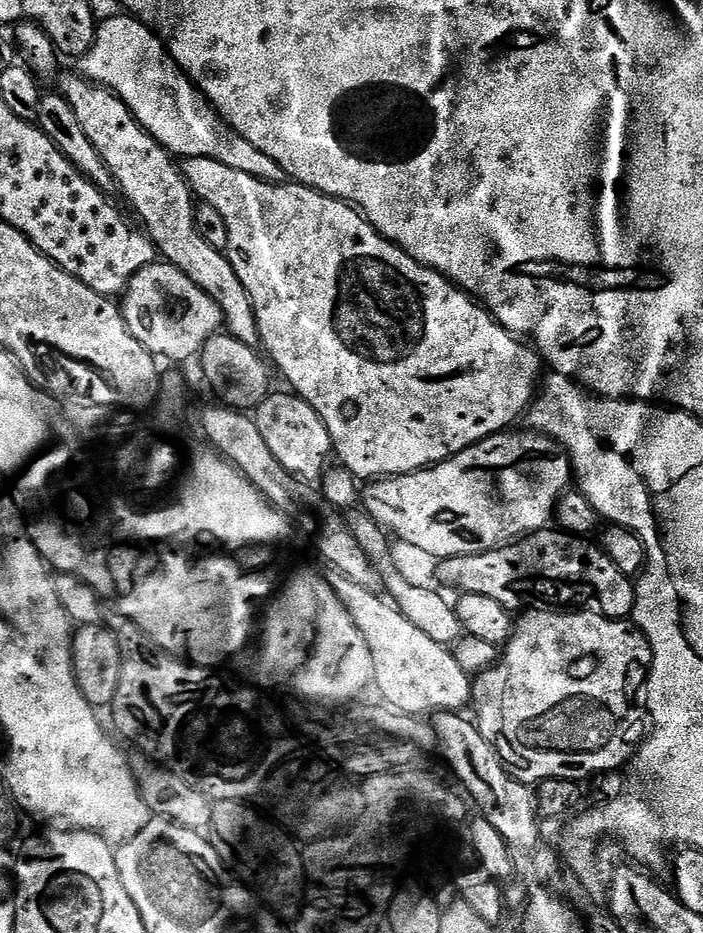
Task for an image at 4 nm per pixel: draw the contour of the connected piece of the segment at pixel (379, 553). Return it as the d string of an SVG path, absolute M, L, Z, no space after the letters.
M362 512L351 513L348 521L352 533L358 540L358 544L362 546L362 550L365 550L367 557L370 558L372 564L375 565L380 576L383 578L384 589L387 595L391 598L391 601L396 605L401 614L403 614L408 621L414 623L414 626L416 626L418 630L429 635L434 642L445 646L452 646L458 643L463 637L464 631L453 605L450 602L448 604L441 595L442 593L438 590L425 590L406 582L402 574L400 574L399 570L397 570L392 563L392 544L385 529L381 528L372 517Z

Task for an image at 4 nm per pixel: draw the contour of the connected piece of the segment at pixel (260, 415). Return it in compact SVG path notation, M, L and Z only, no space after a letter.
M287 391L270 394L254 410L254 419L270 454L290 470L297 480L316 482L329 467L328 455L333 455L332 439L322 418L306 401Z

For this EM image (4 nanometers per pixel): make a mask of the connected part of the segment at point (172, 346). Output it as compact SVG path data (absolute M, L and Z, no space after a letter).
M167 262L148 264L128 279L128 287L122 293L122 311L130 334L134 334L153 357L165 356L168 360L199 357L204 343L217 335L224 324L218 302L190 282L182 270Z

